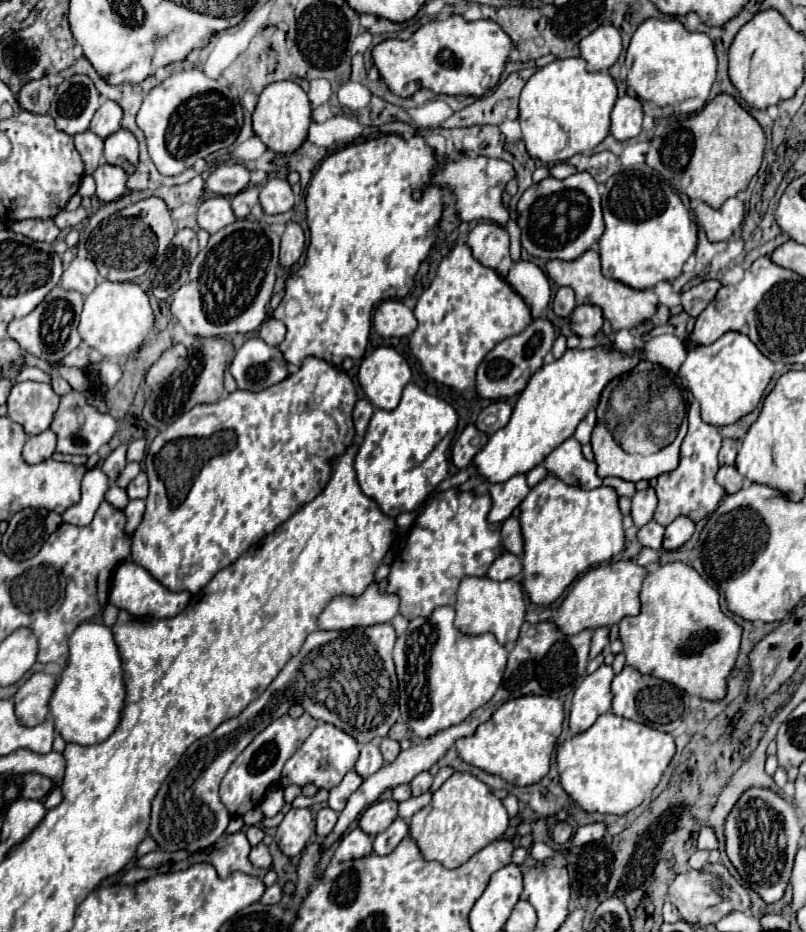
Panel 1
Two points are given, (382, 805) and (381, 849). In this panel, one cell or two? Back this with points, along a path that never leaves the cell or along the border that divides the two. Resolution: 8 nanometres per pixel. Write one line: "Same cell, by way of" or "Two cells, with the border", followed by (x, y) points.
Two cells, with the border (373, 837), (375, 837), (377, 834), (380, 834), (381, 832), (384, 832), (398, 817)

